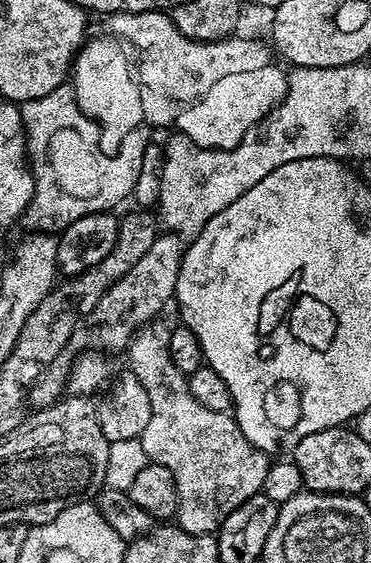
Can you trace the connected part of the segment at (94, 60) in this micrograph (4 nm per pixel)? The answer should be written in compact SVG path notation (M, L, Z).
M107 36L89 38L81 46L70 71L70 84L78 93L83 109L91 114L90 121L97 122L102 119L104 125L102 149L106 153L114 153L120 139L138 121L138 117L144 117L144 112L141 91L132 78L127 52L115 36Z

